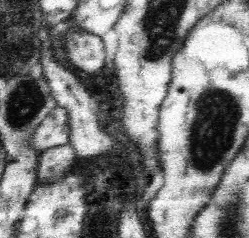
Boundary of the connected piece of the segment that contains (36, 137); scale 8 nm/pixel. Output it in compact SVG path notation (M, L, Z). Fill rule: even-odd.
M61 106L54 107L51 114L46 116L35 129L29 142L37 152L41 153L47 148L68 144L70 129L67 124L66 109Z

